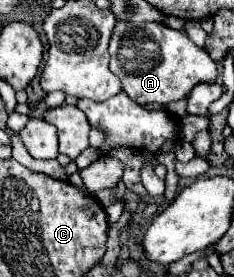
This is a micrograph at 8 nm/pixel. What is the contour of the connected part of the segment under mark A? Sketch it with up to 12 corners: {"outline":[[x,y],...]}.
{"outline":[[117,22],[109,70],[137,104],[217,80],[185,32]]}

